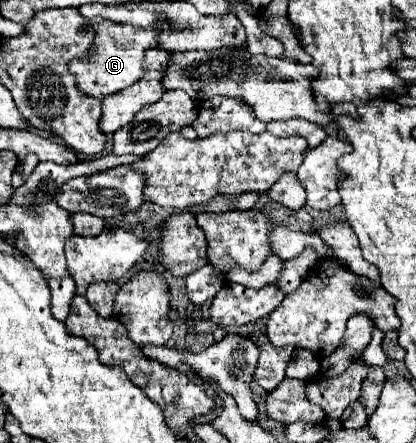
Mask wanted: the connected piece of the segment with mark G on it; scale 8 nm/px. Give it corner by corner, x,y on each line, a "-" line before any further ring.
91,20
87,28
95,32
95,48
91,48
91,56
87,56
87,60
71,60
69,68
75,74
79,92
103,100
103,96
129,88
143,76
143,56
147,50
157,46
159,32
155,32
155,28
143,30
129,24
115,24
111,20

